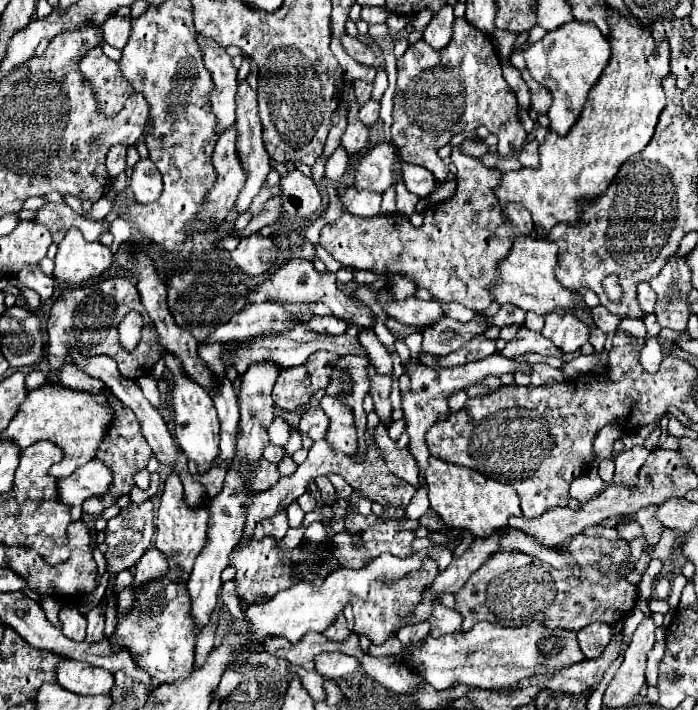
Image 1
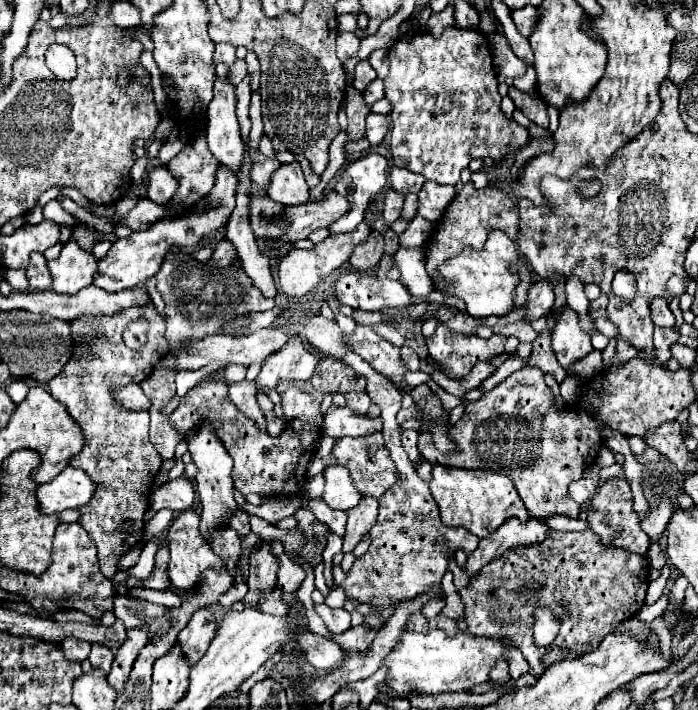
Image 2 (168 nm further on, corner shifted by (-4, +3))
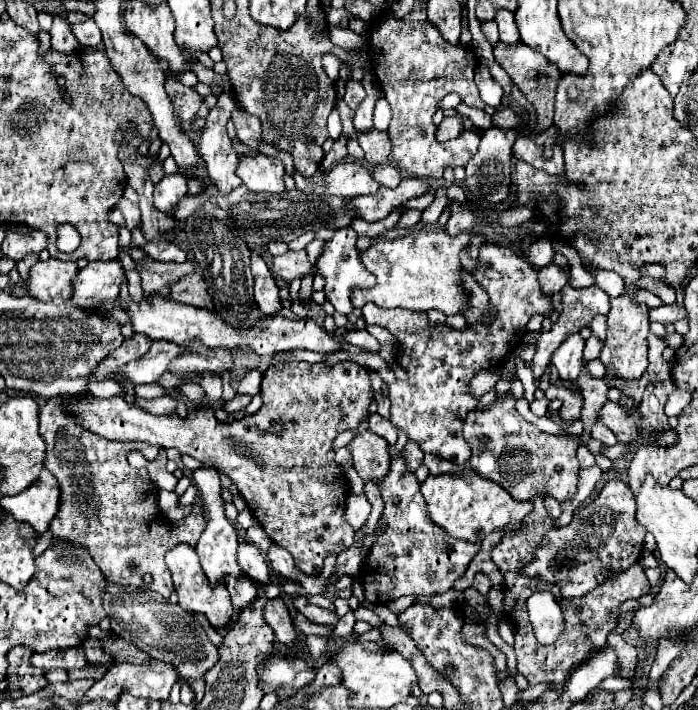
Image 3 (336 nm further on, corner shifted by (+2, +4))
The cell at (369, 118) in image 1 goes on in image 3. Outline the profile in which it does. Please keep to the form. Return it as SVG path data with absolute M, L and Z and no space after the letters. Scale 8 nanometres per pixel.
M369 129L369 131L359 131L359 145L365 151L365 159L373 165L379 163L387 163L389 151L391 151L391 143L389 143L389 135L387 131L379 131L379 129Z

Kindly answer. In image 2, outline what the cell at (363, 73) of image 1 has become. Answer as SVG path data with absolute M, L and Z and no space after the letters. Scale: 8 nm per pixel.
M373 80L369 86L367 86L367 90L365 90L365 102L367 102L367 106L371 108L377 100L381 100L385 94L383 94L383 80Z

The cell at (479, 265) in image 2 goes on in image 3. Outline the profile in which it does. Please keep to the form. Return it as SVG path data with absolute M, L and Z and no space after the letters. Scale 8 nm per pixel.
M421 231L409 233L393 241L377 241L367 251L361 253L361 263L367 271L377 277L373 289L357 289L353 293L353 305L363 307L369 301L375 301L379 307L403 307L413 311L439 309L445 315L455 315L469 309L469 291L463 285L463 275L469 275L461 261L461 249L467 249L473 261L479 259L479 249L485 245L485 237L477 233L447 235L445 231Z

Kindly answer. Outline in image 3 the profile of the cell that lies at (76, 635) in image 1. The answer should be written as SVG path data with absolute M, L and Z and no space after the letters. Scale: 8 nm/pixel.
M69 647L69 649L49 649L45 653L35 653L33 665L43 667L43 669L81 669L87 665L83 647Z

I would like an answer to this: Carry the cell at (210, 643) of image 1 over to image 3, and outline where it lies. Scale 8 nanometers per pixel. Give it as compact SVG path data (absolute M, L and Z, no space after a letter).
M245 573L239 575L239 577L227 575L227 577L225 577L225 583L227 583L227 589L229 589L229 593L231 593L231 603L233 603L233 609L235 609L235 611L241 611L243 605L249 605L249 603L257 597L255 583L253 583L253 579L247 577Z

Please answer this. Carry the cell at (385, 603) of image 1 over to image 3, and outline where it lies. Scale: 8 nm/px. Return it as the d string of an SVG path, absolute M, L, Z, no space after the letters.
M393 455L391 457L391 469L387 473L387 477L381 481L379 485L381 491L381 499L385 503L383 515L381 519L385 521L385 529L377 535L367 559L363 561L363 569L359 575L359 581L363 585L365 591L365 599L369 603L387 603L393 601L397 597L403 595L437 595L437 593L445 593L453 587L455 579L459 579L467 565L471 563L471 559L477 555L479 551L479 543L469 543L465 539L453 539L451 535L447 535L445 529L437 527L427 513L427 503L419 491L419 481L417 477L407 469L403 455Z

